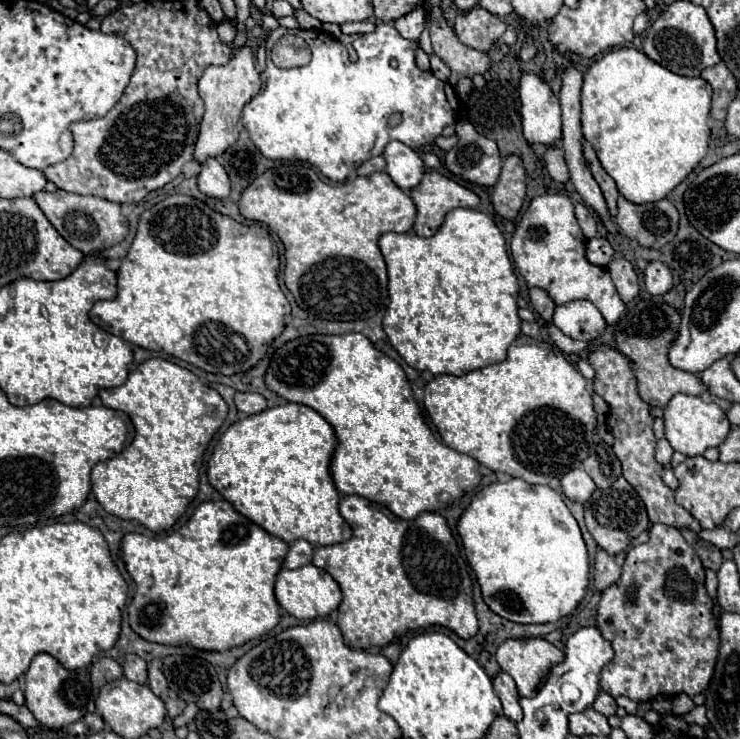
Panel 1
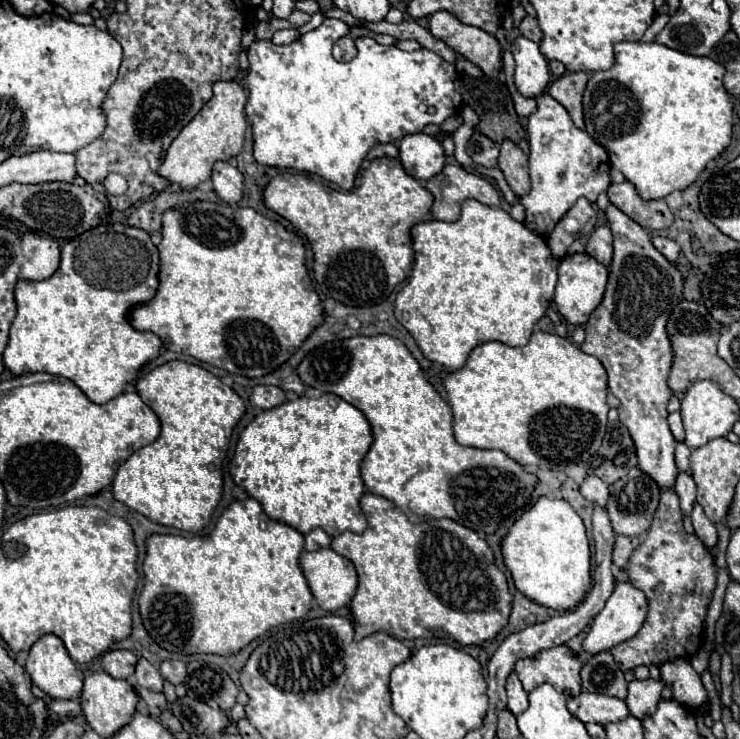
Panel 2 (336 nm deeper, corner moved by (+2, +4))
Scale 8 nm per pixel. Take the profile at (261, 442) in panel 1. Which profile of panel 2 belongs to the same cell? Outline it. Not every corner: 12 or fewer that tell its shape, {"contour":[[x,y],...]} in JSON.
{"contour":[[308,388],[240,434],[230,474],[302,534],[360,534],[370,422]]}

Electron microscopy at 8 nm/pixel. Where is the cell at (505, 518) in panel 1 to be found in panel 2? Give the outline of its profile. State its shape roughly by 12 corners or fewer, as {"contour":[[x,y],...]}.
{"contour":[[542,496],[502,542],[514,586],[576,608],[590,544],[566,500]]}

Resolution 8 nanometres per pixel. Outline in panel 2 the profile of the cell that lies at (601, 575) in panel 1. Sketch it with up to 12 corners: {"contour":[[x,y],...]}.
{"contour":[[616,536],[614,564],[624,568],[634,544],[630,536]]}

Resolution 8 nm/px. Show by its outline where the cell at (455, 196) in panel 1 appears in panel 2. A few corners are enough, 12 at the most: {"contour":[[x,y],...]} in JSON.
{"contour":[[446,164],[426,182],[434,194],[434,220],[456,222],[474,198],[502,200],[490,180]]}

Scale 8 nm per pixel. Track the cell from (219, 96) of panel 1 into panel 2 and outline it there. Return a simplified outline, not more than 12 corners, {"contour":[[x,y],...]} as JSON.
{"contour":[[246,94],[214,96],[172,140],[158,174],[180,190],[238,156]]}

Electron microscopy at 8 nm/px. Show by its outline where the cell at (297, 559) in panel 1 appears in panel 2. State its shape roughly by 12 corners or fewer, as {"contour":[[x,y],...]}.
{"contour":[[316,528],[306,534],[306,550],[332,544],[332,538]]}

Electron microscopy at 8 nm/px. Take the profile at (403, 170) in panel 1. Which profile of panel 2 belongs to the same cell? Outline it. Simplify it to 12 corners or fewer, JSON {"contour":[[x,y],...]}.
{"contour":[[424,132],[404,136],[404,170],[430,180],[446,164],[442,144]]}

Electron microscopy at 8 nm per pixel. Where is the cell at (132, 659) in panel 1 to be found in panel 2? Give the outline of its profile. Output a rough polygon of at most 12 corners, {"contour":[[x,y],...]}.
{"contour":[[146,660],[136,664],[136,682],[162,692],[160,672]]}

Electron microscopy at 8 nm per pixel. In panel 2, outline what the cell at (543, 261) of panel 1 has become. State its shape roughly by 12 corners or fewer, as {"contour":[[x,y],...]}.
{"contour":[[546,92],[528,116],[524,224],[546,236],[612,180],[608,152]]}

